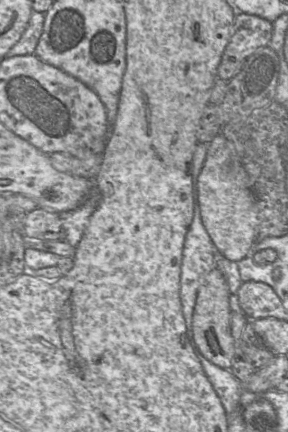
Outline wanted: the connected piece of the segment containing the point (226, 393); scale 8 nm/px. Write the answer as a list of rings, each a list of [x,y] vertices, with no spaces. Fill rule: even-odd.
[[[195,341],[189,342],[226,414],[232,413],[240,407],[240,398],[243,391],[241,382],[238,381],[230,369],[221,368],[207,360],[200,352]]]

